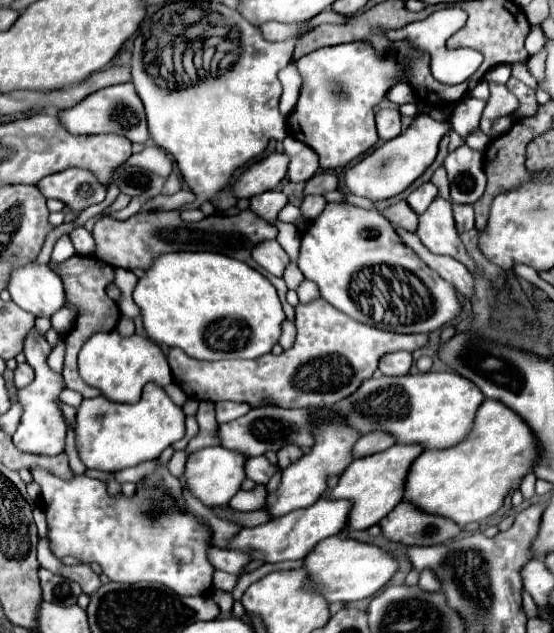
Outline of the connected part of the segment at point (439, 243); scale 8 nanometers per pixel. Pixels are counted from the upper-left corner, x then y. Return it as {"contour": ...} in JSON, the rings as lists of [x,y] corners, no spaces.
{"contour":[[[435,197],[435,201],[425,209],[425,213],[419,215],[419,227],[417,235],[421,243],[431,251],[439,255],[451,255],[469,269],[473,267],[471,257],[467,255],[457,231],[455,221],[451,213],[451,201],[445,201],[443,197]]]}

